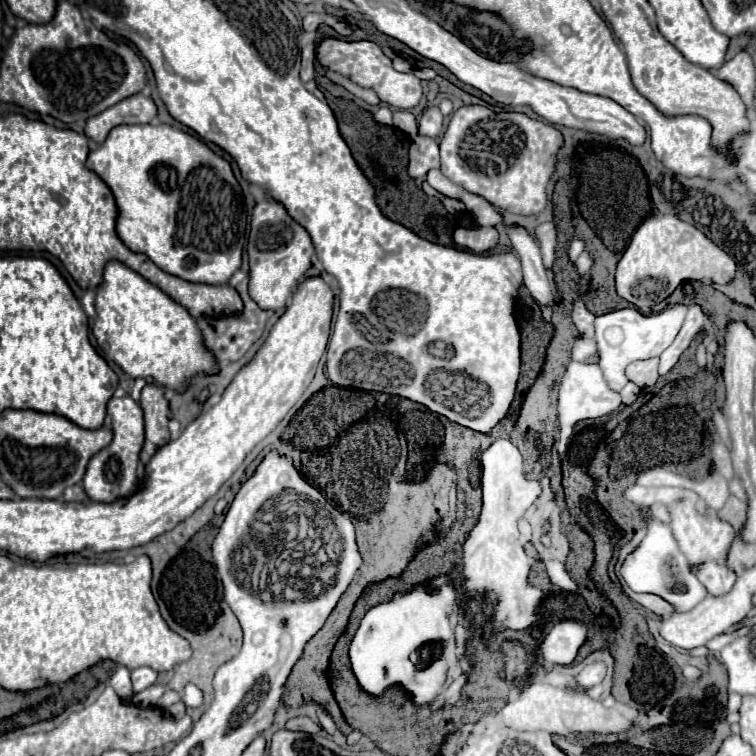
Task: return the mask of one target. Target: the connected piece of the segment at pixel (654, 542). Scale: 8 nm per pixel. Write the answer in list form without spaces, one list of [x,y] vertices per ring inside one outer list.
[[[639,507],[643,513],[643,521],[645,521],[645,537],[643,541],[637,545],[637,549],[633,549],[623,563],[617,569],[617,579],[621,585],[629,587],[633,593],[653,593],[659,595],[661,599],[665,599],[675,613],[683,613],[683,611],[691,611],[705,595],[707,589],[699,583],[699,579],[695,577],[695,573],[691,571],[691,565],[687,561],[687,557],[679,551],[677,541],[671,533],[671,527],[663,521],[659,521],[649,507]]]

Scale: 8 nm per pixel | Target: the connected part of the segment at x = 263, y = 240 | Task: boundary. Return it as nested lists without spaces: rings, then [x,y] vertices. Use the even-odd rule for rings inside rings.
[[[265,197],[253,209],[251,233],[247,243],[251,299],[263,311],[285,309],[297,285],[307,277],[313,253],[315,253],[315,247],[311,243],[309,233],[299,223],[291,221],[291,217],[287,217],[287,211],[279,203]]]

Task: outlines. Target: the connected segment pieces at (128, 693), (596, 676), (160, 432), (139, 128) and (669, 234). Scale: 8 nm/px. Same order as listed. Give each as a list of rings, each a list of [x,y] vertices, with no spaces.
[[[117,667],[115,673],[109,677],[109,685],[115,689],[115,693],[119,697],[133,697],[133,689],[131,689],[131,677],[129,677],[129,669],[127,667]]]
[[[595,661],[595,663],[585,665],[585,667],[577,673],[575,681],[577,681],[577,687],[579,687],[579,689],[587,691],[587,689],[599,685],[599,683],[605,679],[605,675],[607,675],[607,665],[605,665],[603,661]]]
[[[147,383],[143,387],[139,403],[145,413],[145,443],[141,449],[141,461],[147,463],[147,459],[151,459],[153,453],[169,441],[169,403],[163,397],[163,389],[155,383]]]
[[[167,123],[117,125],[109,131],[101,145],[89,151],[85,165],[95,171],[113,191],[117,205],[115,229],[119,239],[131,251],[147,255],[165,273],[191,283],[227,283],[231,275],[241,267],[247,227],[247,207],[241,187],[229,161],[213,153],[197,137]]]
[[[649,215],[631,235],[619,263],[617,263],[617,293],[633,303],[643,313],[649,313],[649,305],[669,297],[677,285],[689,279],[729,283],[735,275],[733,257],[709,241],[699,229],[687,225],[675,215]]]

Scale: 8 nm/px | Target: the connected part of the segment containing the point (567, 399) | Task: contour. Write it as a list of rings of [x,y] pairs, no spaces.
[[[571,361],[559,385],[559,405],[557,405],[557,413],[561,421],[561,437],[565,437],[565,443],[571,439],[577,421],[597,419],[601,415],[609,415],[617,411],[619,407],[621,407],[621,395],[607,385],[607,379],[603,377],[603,371],[597,363]]]

